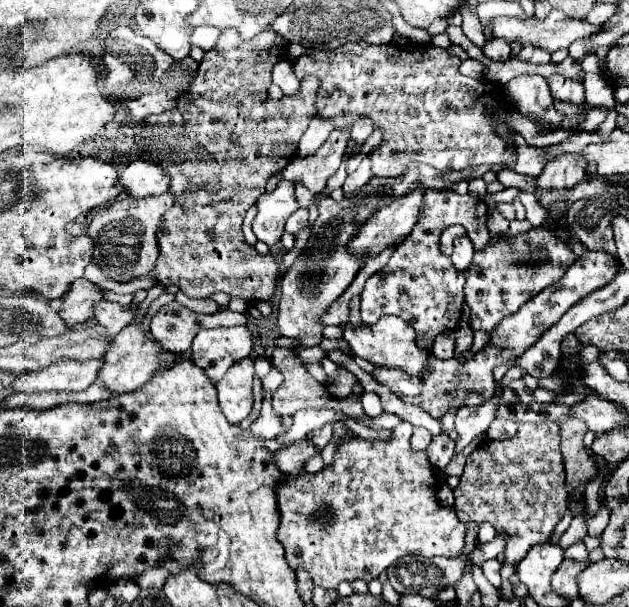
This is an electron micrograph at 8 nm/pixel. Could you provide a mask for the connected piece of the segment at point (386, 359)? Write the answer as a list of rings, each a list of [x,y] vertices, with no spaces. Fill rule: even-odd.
[[[385,315],[375,325],[363,325],[357,329],[343,325],[341,329],[343,329],[343,339],[347,341],[349,349],[353,351],[353,357],[361,357],[361,359],[371,361],[381,367],[405,369],[407,373],[421,373],[429,367],[427,365],[429,353],[425,353],[423,349],[417,349],[413,329],[409,329],[409,325],[405,325],[405,321],[401,321],[399,317]]]

